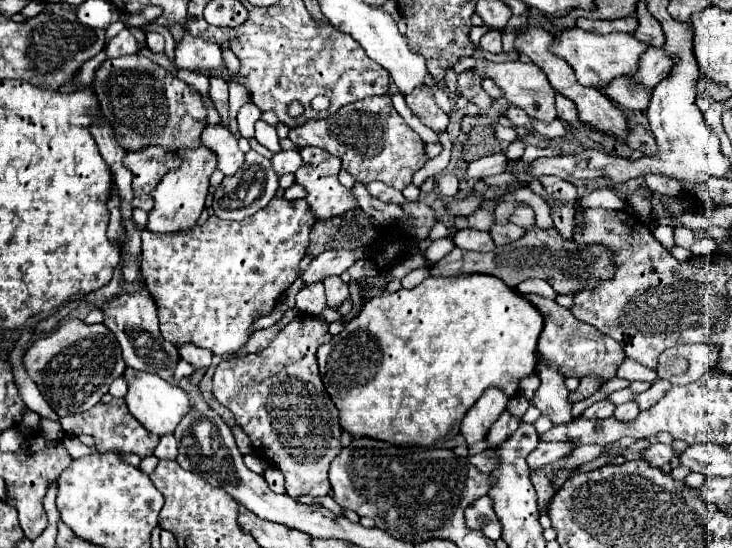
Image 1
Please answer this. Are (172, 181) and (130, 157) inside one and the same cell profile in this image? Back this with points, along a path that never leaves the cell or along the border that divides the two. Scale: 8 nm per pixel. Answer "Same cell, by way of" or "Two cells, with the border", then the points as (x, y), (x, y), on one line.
Two cells, with the border (148, 213), (154, 206), (153, 192), (155, 188), (157, 188), (167, 172), (174, 170), (174, 167), (179, 165), (176, 152)

